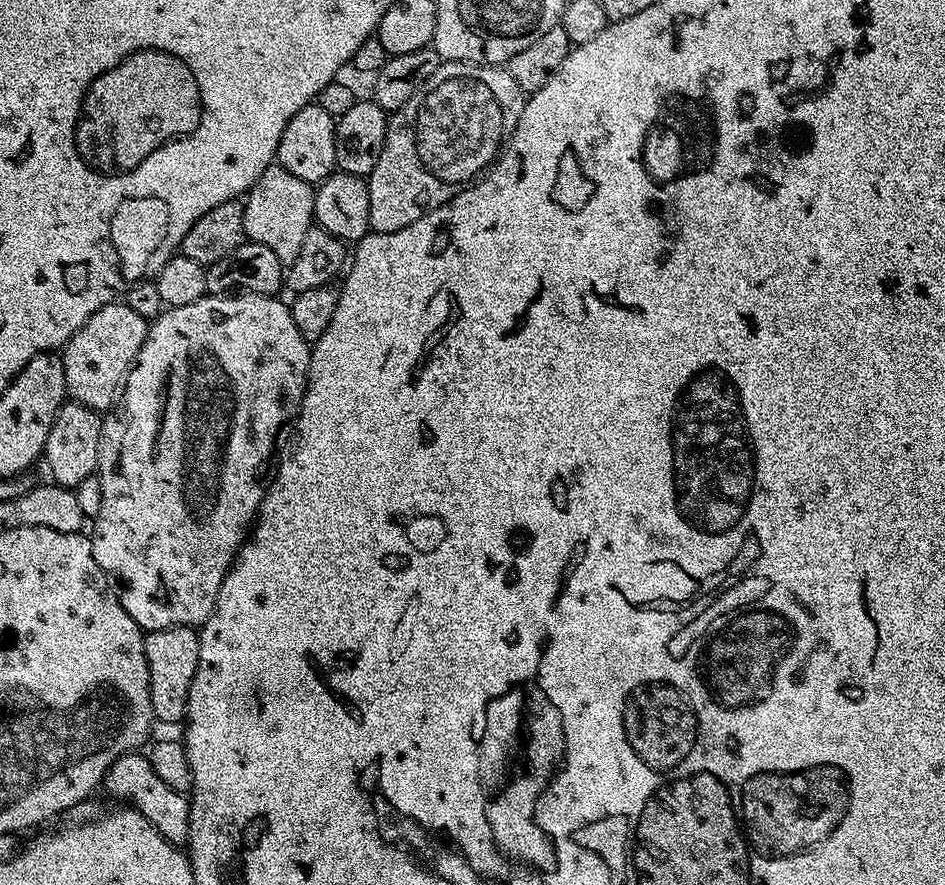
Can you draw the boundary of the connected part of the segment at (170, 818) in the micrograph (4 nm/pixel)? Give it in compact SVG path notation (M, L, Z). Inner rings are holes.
M143 751L128 752L122 758L110 766L110 770L104 776L103 791L108 791L116 800L125 800L125 805L131 806L140 812L171 844L177 846L187 845L190 834L190 803L185 793L174 790L154 774L154 766L151 759Z

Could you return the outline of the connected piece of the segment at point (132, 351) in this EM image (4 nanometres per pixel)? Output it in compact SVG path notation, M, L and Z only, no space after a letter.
M123 302L107 304L90 314L88 321L62 349L67 399L101 414L115 409L128 379L128 370L136 363L136 355L142 350L149 327L149 321L143 320Z

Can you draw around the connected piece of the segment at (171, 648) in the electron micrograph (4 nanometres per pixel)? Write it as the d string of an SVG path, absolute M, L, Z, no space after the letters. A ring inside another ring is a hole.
M174 626L166 630L154 630L145 635L144 649L150 678L152 715L159 723L161 720L164 724L179 725L187 717L190 682L194 682L194 674L198 670L200 637L197 629Z

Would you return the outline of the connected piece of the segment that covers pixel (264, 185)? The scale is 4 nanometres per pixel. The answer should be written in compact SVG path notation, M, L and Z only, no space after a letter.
M275 162L268 165L264 172L254 182L254 186L248 189L244 200L244 234L251 243L267 246L269 250L274 250L278 258L284 261L285 265L294 262L298 258L298 250L302 250L302 241L306 234L314 227L314 198L316 188L311 184L302 182L302 178L290 174L290 170L283 168L281 164Z

